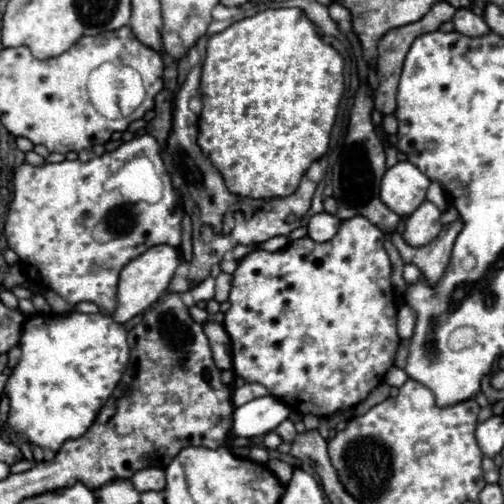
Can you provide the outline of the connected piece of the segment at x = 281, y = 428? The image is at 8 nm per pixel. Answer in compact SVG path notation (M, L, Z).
M285 420L285 422L281 422L277 428L275 428L275 432L285 440L285 442L291 442L293 438L295 438L295 426L293 426L293 422L291 420Z

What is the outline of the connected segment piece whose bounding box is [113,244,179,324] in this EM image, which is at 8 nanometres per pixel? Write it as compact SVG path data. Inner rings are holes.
M153 246L145 254L133 258L129 264L123 266L119 274L119 288L117 288L117 310L113 312L113 320L125 324L133 316L145 312L151 304L155 304L165 292L167 286L179 266L179 250L171 246Z

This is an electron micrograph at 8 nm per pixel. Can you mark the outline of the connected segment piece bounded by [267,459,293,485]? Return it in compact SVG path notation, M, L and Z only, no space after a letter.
M269 459L267 466L276 476L281 478L283 484L288 484L293 473L292 466L278 459Z

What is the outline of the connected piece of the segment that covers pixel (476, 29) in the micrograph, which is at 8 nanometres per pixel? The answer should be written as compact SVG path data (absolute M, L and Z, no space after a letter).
M457 10L453 16L453 24L455 30L465 34L465 36L485 36L489 34L489 26L485 24L483 18L479 18L477 14L473 14L471 10Z

